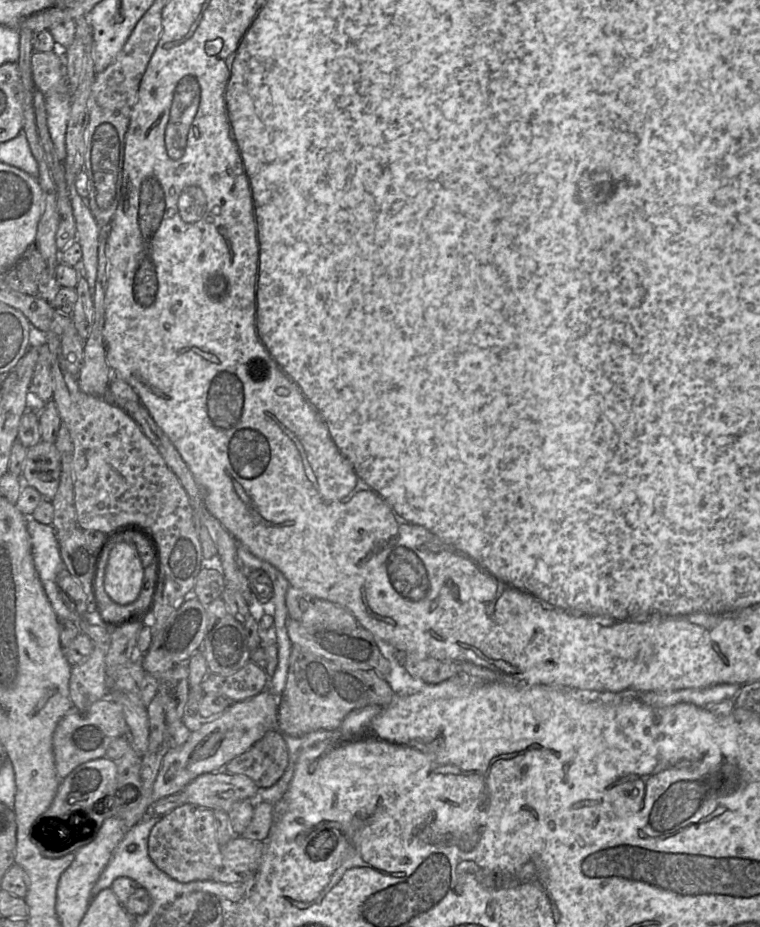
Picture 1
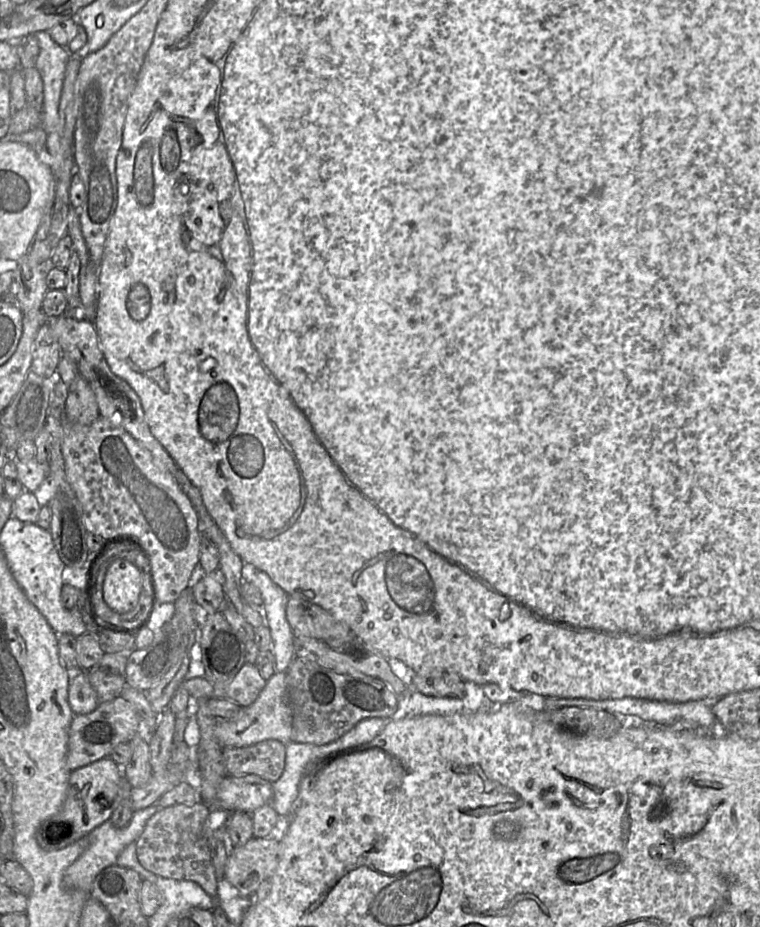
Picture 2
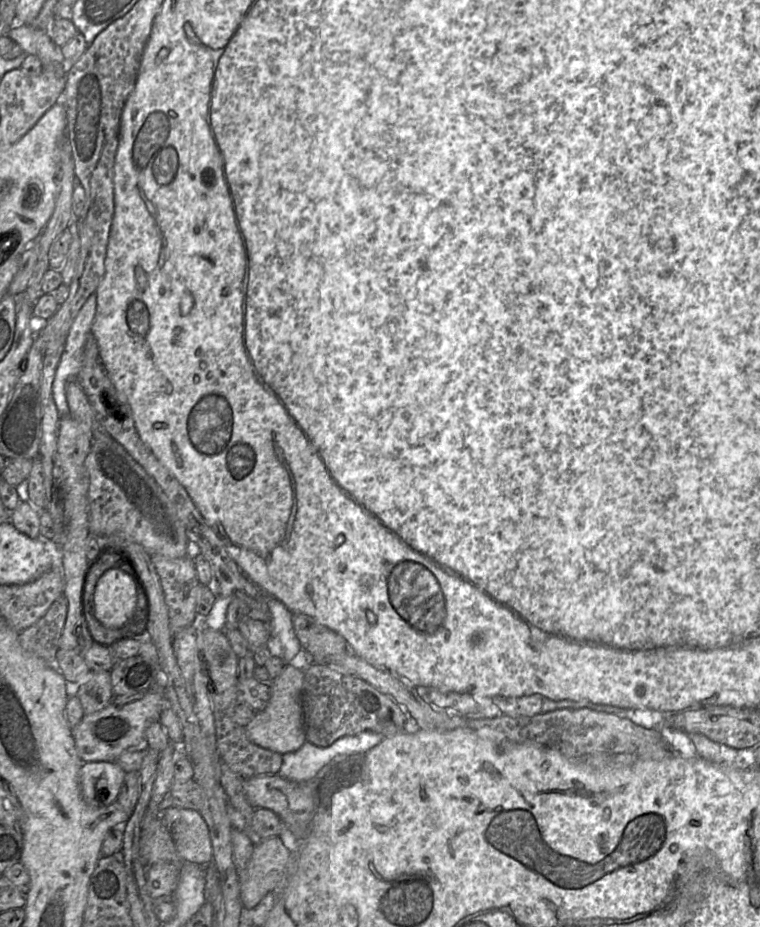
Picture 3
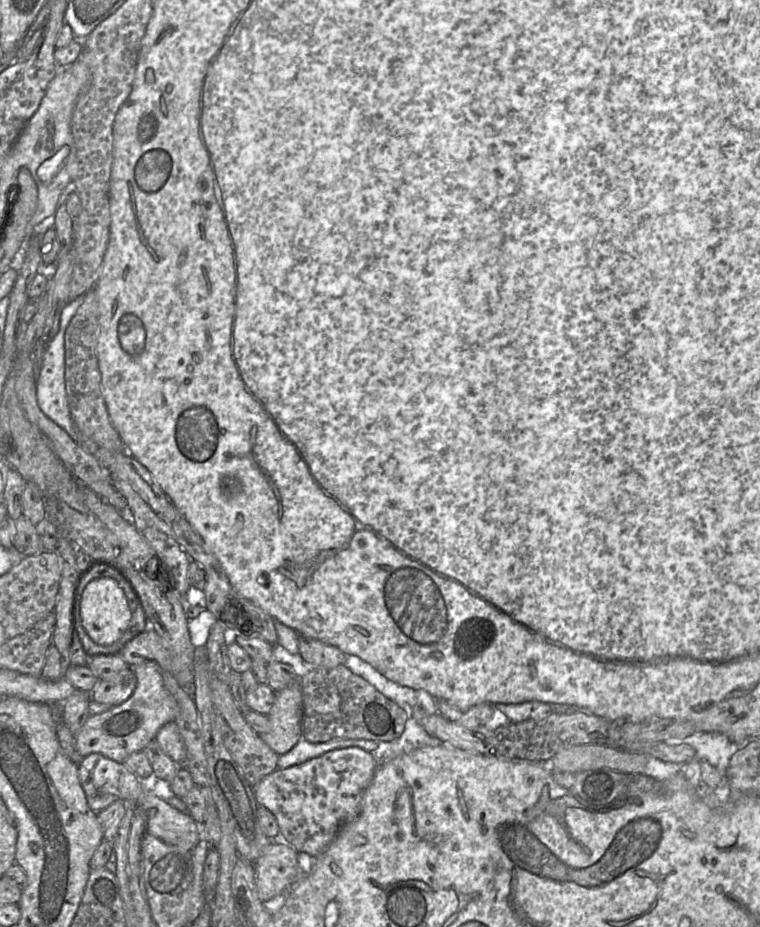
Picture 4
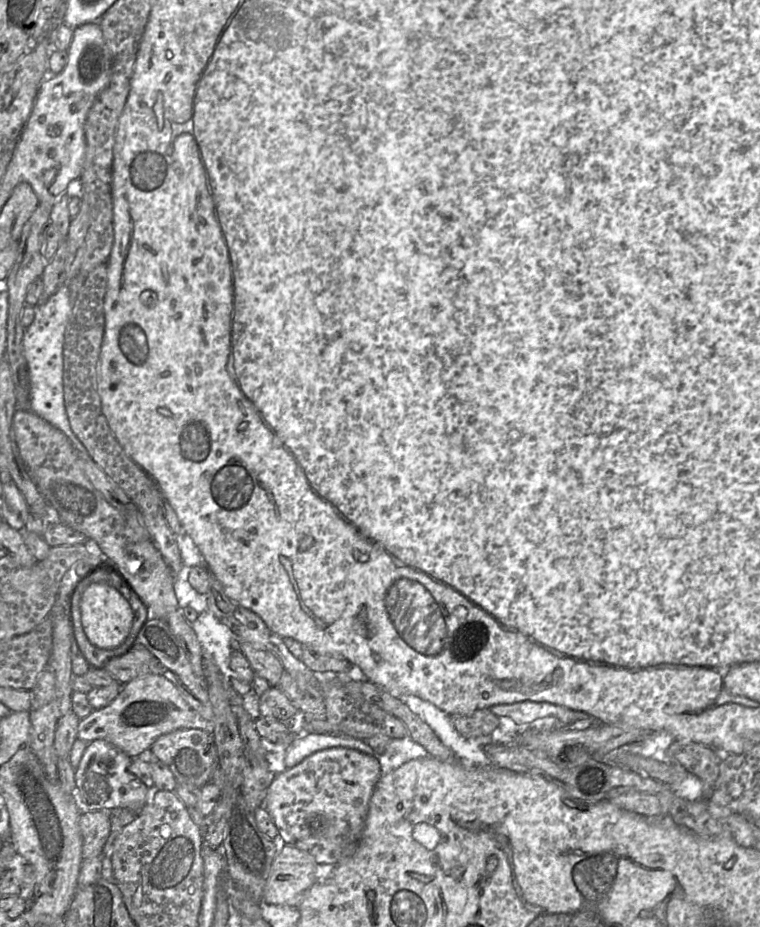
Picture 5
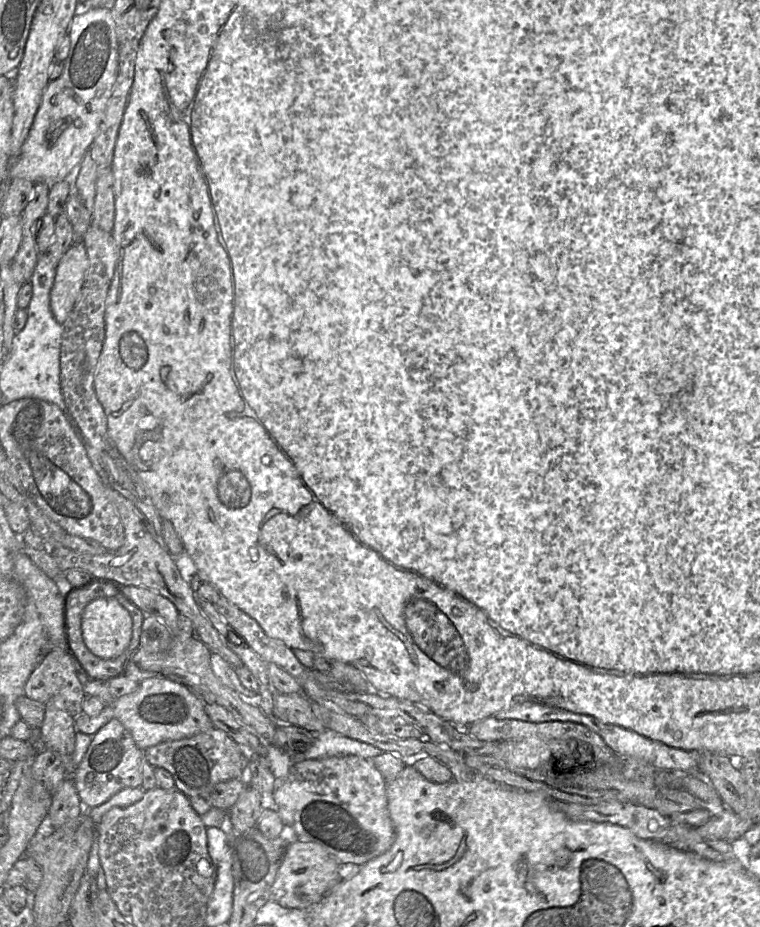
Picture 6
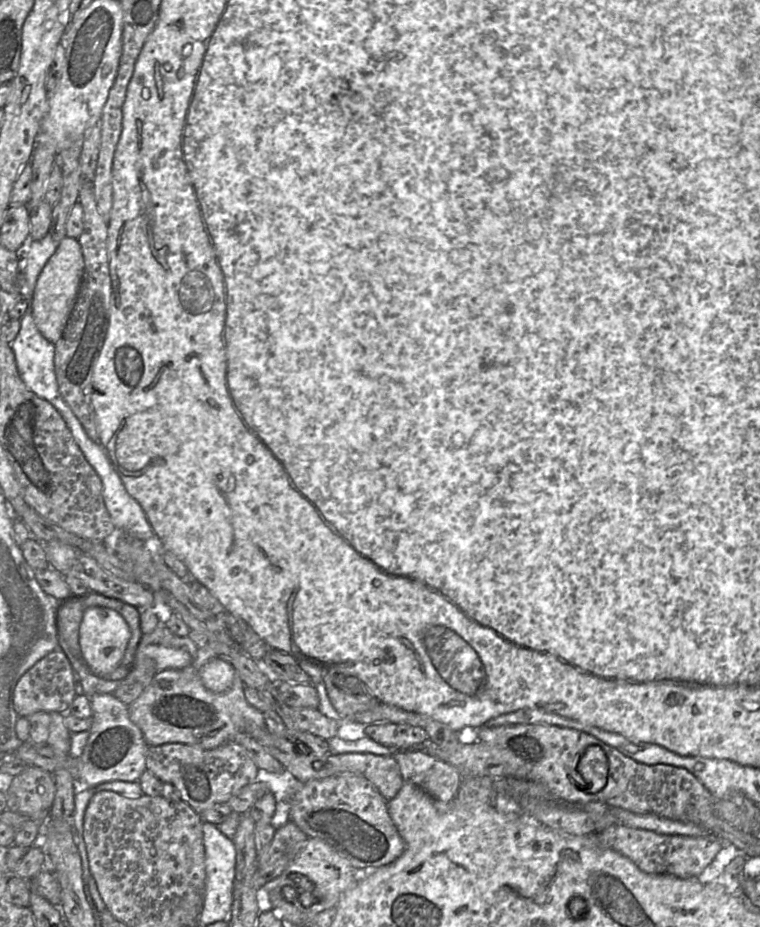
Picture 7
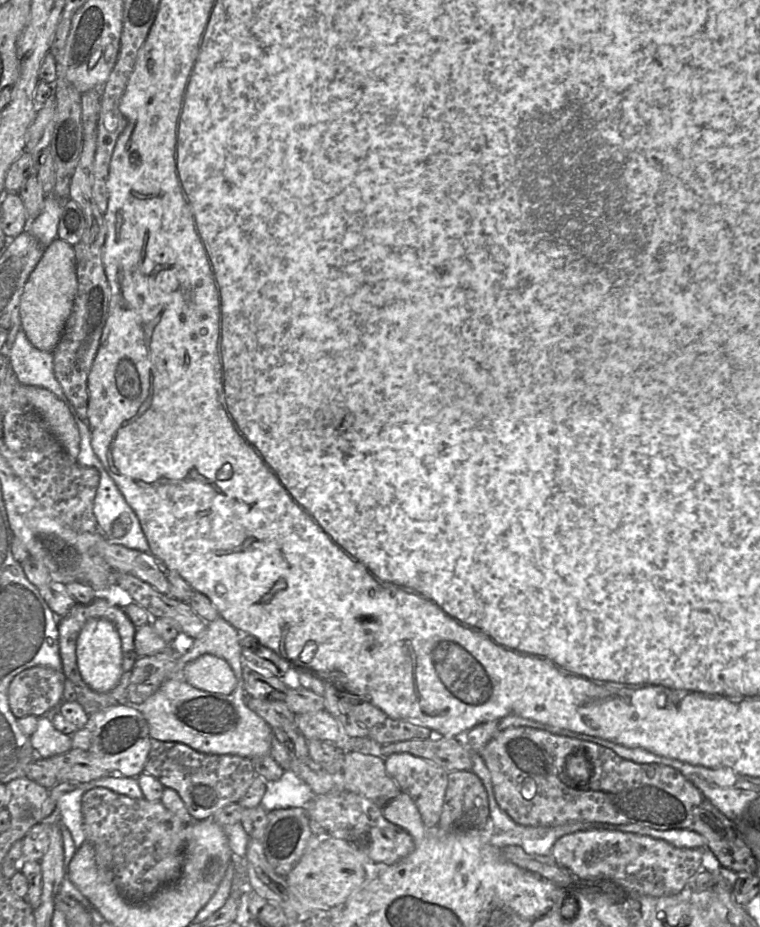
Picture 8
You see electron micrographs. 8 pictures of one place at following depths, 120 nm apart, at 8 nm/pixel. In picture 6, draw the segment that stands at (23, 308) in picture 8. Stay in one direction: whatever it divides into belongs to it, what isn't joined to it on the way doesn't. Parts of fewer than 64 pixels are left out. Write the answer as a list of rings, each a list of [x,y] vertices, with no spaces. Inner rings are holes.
[[[75,242],[56,265],[50,291],[50,310],[59,324],[63,324],[79,296],[88,258],[82,242]]]

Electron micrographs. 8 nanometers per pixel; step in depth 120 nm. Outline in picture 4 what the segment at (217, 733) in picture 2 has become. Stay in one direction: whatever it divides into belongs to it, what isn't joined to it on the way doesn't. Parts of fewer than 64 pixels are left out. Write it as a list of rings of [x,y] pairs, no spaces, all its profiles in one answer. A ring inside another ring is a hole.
[[[292,684],[276,692],[269,712],[269,730],[260,738],[279,756],[291,750],[301,739],[303,714],[302,691],[299,684]]]

